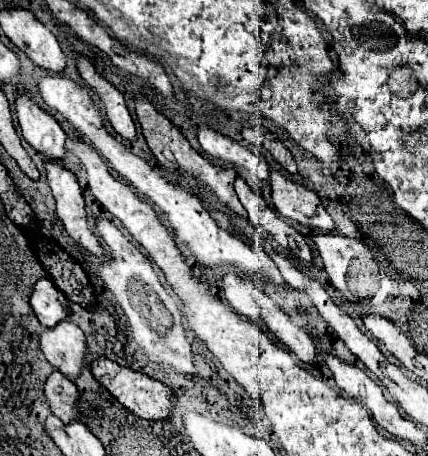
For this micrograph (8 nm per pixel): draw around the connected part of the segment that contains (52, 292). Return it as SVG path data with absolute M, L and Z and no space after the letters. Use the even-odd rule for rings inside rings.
M39 278L29 290L29 306L43 326L53 326L69 312L67 298L49 278Z

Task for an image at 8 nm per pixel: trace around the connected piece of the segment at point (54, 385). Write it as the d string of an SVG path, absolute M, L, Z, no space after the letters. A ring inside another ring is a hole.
M53 370L45 380L43 392L45 392L45 398L51 406L51 412L59 420L71 422L71 420L79 418L77 404L75 404L79 392L77 392L77 386L65 374L61 374L59 370Z

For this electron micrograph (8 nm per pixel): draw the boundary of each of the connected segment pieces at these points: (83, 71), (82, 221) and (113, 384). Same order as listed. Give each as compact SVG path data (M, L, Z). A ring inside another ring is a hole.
M83 56L77 58L77 66L79 66L79 74L81 74L83 80L87 82L87 86L91 86L91 88L95 90L95 94L101 98L111 128L113 128L123 140L135 142L135 140L137 140L137 130L135 130L135 124L133 124L133 120L131 120L131 116L129 116L129 110L127 110L127 106L125 106L125 100L123 100L121 92L119 92L115 86L111 86L105 78L101 78L101 76L95 72L95 68L91 66L91 62L85 60Z
M47 162L47 180L53 190L55 202L57 202L57 216L63 222L67 234L81 244L89 254L97 258L109 258L105 250L101 248L97 236L91 232L87 224L87 214L85 214L85 202L81 188L73 176L73 172L65 170L63 166L55 162Z
M101 356L97 360L91 362L91 374L93 378L105 386L125 408L129 408L135 416L147 418L147 420L163 420L169 418L169 408L171 408L171 390L167 386L163 386L157 380L147 378L145 374L133 372L131 368L123 368L117 362Z

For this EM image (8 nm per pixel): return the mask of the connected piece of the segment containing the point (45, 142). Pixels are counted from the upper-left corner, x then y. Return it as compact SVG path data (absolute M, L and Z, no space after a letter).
M17 96L17 120L21 134L31 148L49 160L65 158L67 136L53 116L43 112L29 96Z

